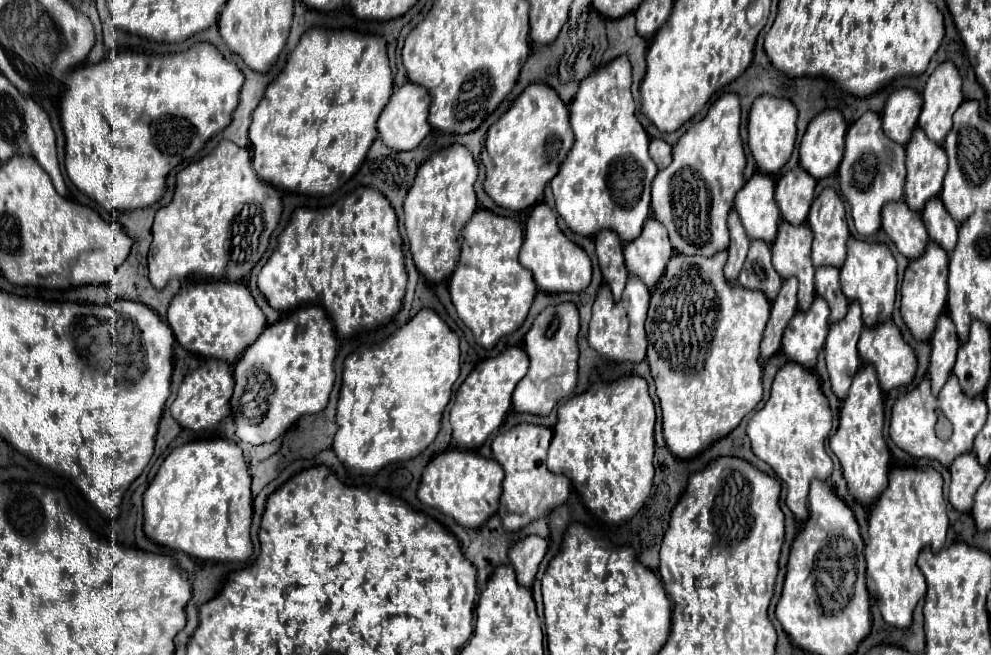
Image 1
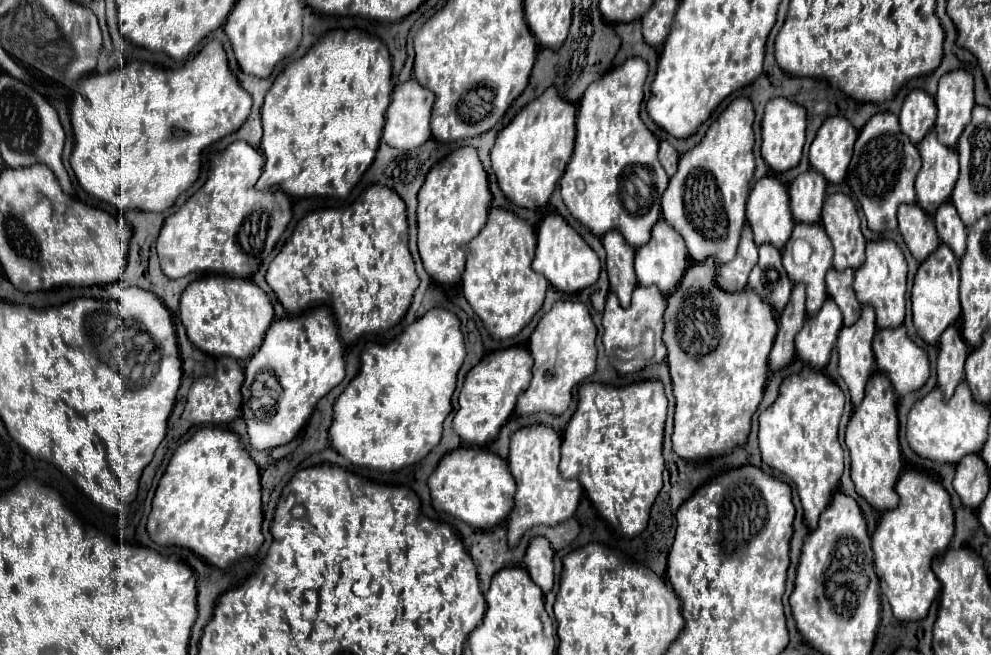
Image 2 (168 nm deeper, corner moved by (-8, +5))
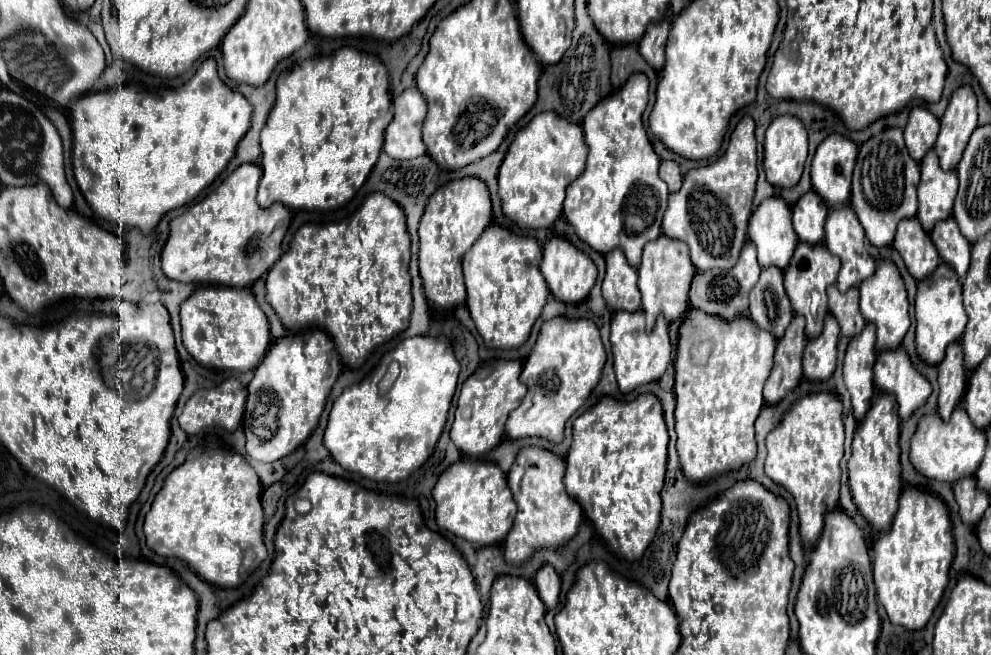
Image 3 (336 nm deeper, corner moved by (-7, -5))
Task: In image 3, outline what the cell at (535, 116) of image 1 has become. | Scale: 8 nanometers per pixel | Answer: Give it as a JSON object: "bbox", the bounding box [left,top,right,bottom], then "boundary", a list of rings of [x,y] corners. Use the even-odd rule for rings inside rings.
{"bbox":[498,112,586,228],"boundary":[[[554,112],[534,116],[532,122],[516,134],[502,160],[498,172],[502,212],[522,228],[550,228],[562,212],[566,186],[584,172],[586,154],[580,126],[568,124],[568,120]]]}

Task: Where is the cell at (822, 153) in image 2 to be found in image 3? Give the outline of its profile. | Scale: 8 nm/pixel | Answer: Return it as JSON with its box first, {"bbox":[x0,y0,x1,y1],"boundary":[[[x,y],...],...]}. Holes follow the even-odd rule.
{"bbox":[810,134,858,206],"boundary":[[[830,134],[816,148],[810,166],[812,186],[830,206],[840,206],[850,198],[856,154],[858,146],[840,134]]]}

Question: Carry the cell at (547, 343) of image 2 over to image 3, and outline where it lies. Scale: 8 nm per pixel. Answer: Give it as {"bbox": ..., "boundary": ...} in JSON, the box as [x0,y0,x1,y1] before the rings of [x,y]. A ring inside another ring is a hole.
{"bbox":[506,316,606,442],"boundary":[[[558,316],[544,322],[520,374],[520,382],[528,386],[528,392],[520,406],[510,412],[506,434],[510,438],[544,436],[552,442],[560,442],[566,420],[586,402],[592,388],[598,384],[604,362],[606,352],[600,340],[600,332],[592,320],[572,320]]]}

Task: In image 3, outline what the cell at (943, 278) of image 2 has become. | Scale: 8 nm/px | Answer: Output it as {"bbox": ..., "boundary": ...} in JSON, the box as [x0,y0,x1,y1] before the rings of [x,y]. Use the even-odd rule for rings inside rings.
{"bbox":[916,262,966,364],"boundary":[[[942,262],[932,276],[918,282],[916,292],[916,350],[928,364],[940,364],[944,358],[944,348],[952,340],[960,340],[966,328],[966,312],[962,306],[962,284],[954,268]]]}

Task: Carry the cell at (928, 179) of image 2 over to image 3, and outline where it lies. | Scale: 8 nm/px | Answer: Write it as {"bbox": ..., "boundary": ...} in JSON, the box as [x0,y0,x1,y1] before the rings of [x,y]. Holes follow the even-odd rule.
{"bbox":[918,150,958,232],"boundary":[[[930,150],[920,162],[922,178],[918,184],[918,214],[922,228],[930,232],[936,222],[952,216],[958,192],[958,176],[954,170],[942,170],[938,156]]]}

